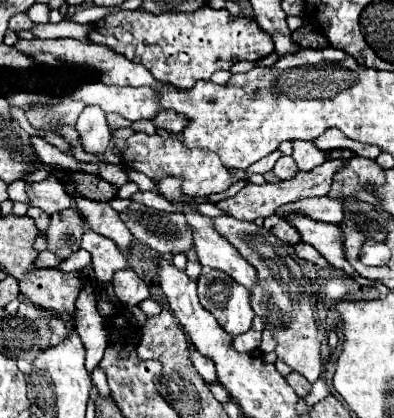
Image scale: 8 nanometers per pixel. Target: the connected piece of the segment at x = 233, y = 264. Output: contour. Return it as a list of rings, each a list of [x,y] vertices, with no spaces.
[[[186,210],[184,214],[190,228],[194,230],[194,246],[202,266],[210,266],[210,268],[218,268],[226,272],[248,290],[258,286],[254,268],[246,260],[242,260],[238,250],[214,230],[212,218],[200,216],[194,210]]]

